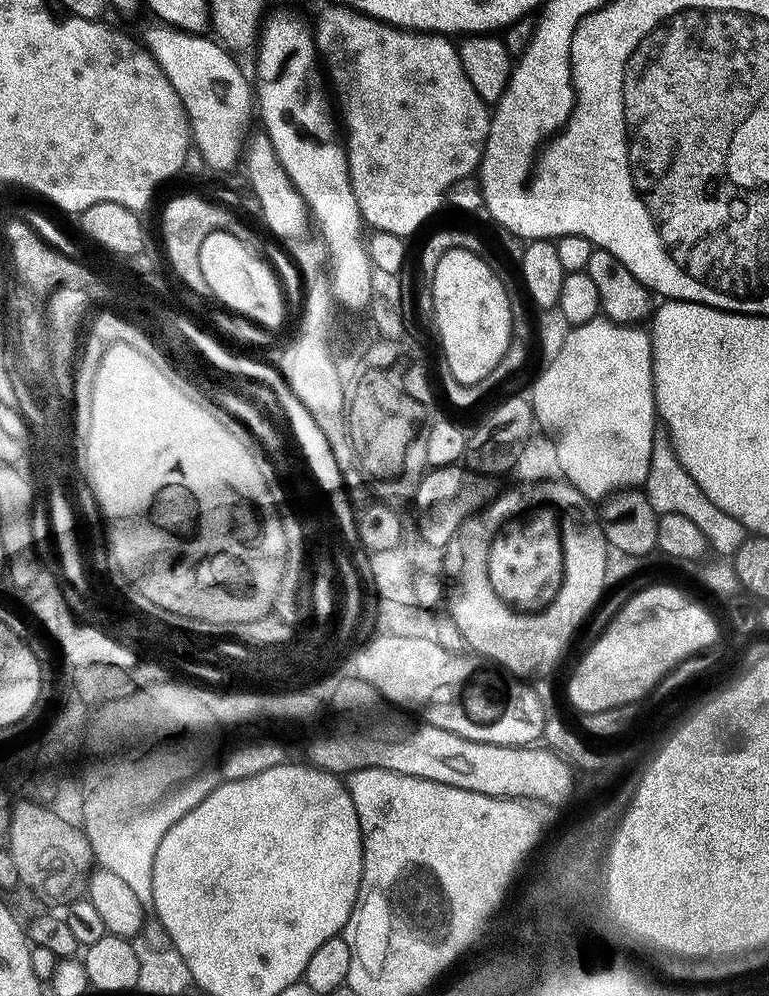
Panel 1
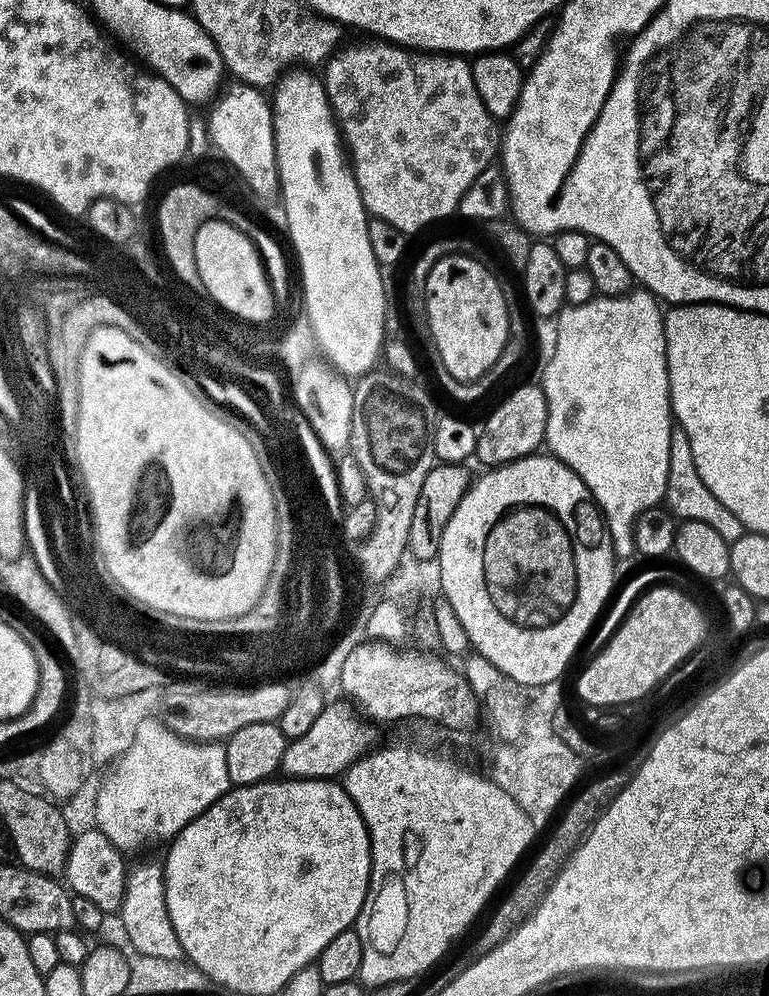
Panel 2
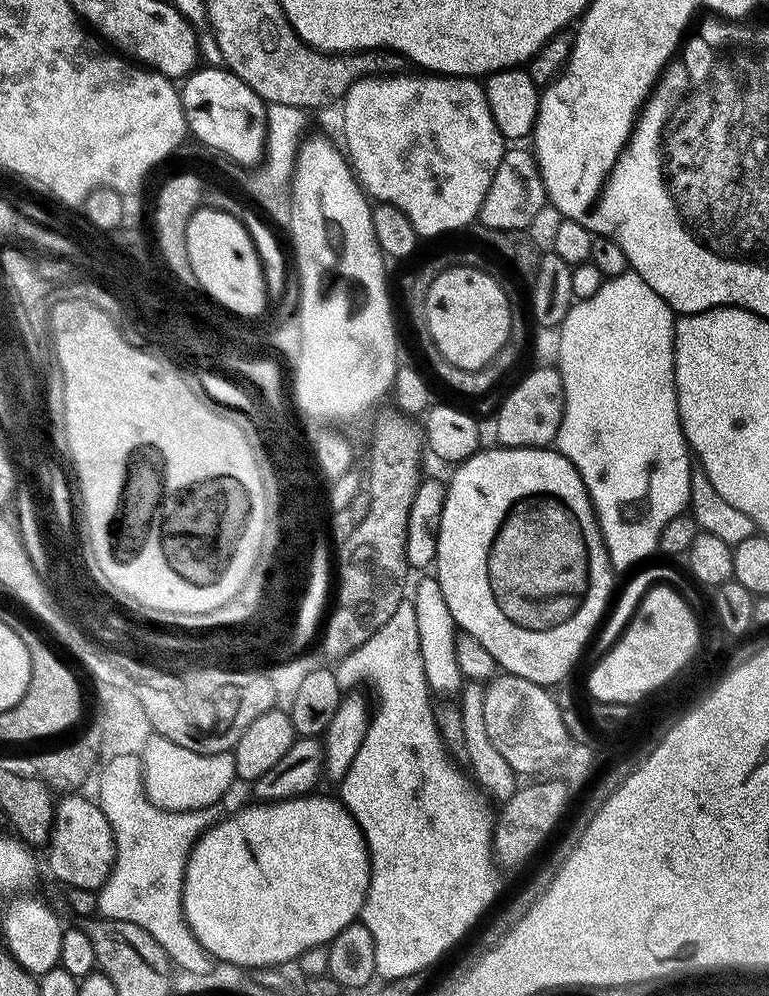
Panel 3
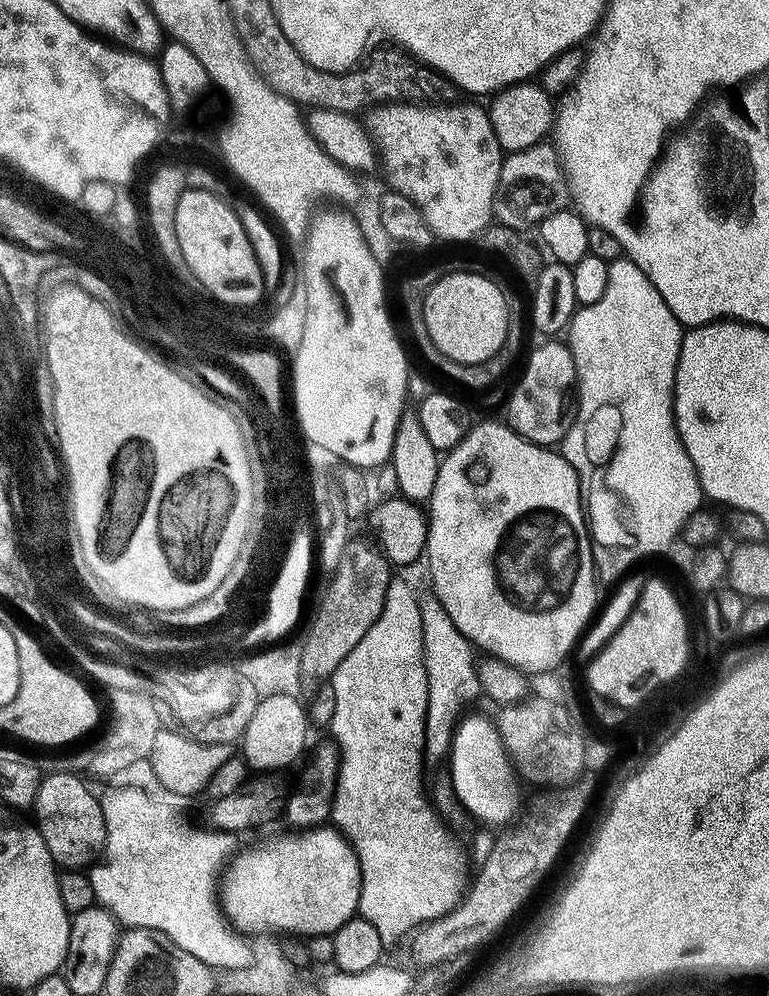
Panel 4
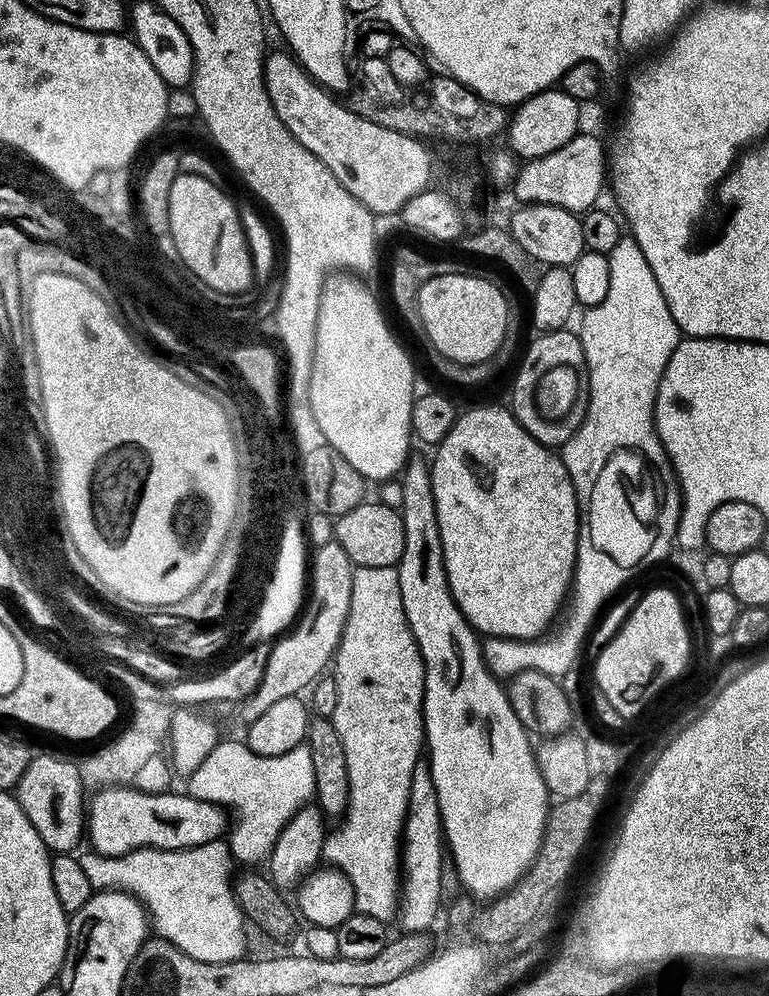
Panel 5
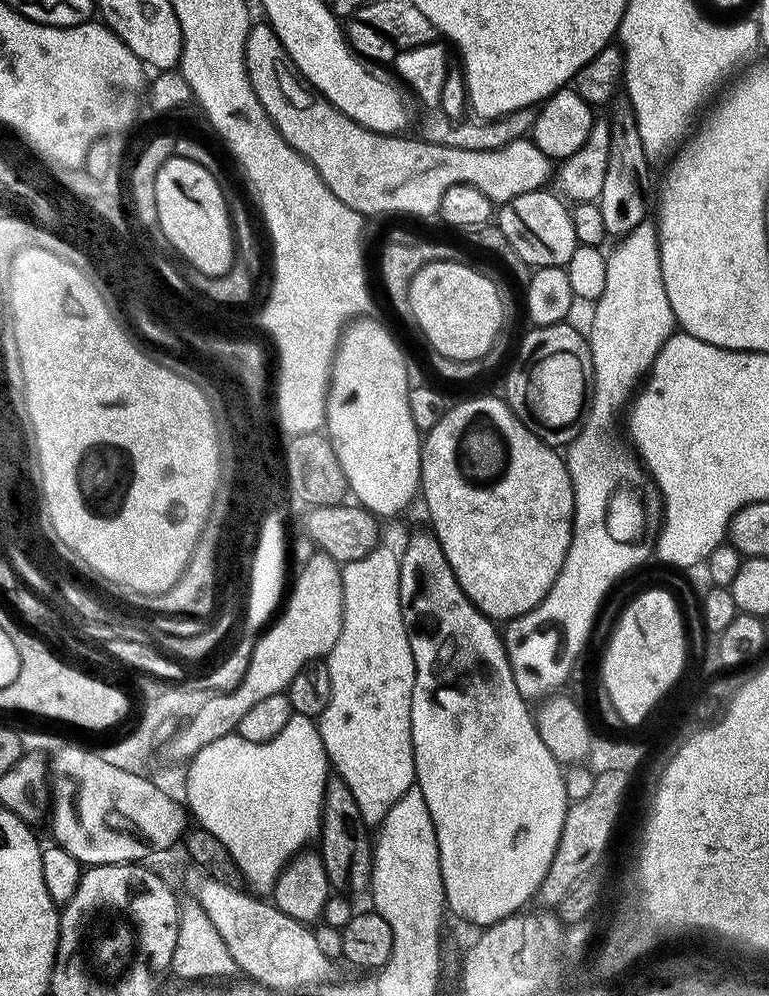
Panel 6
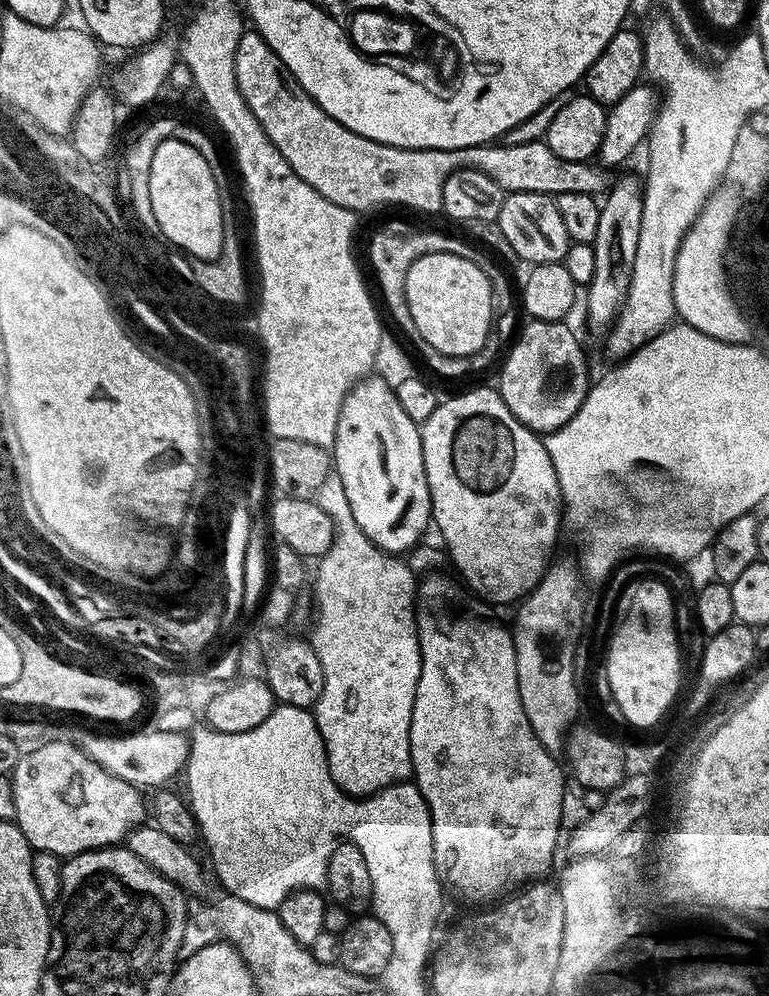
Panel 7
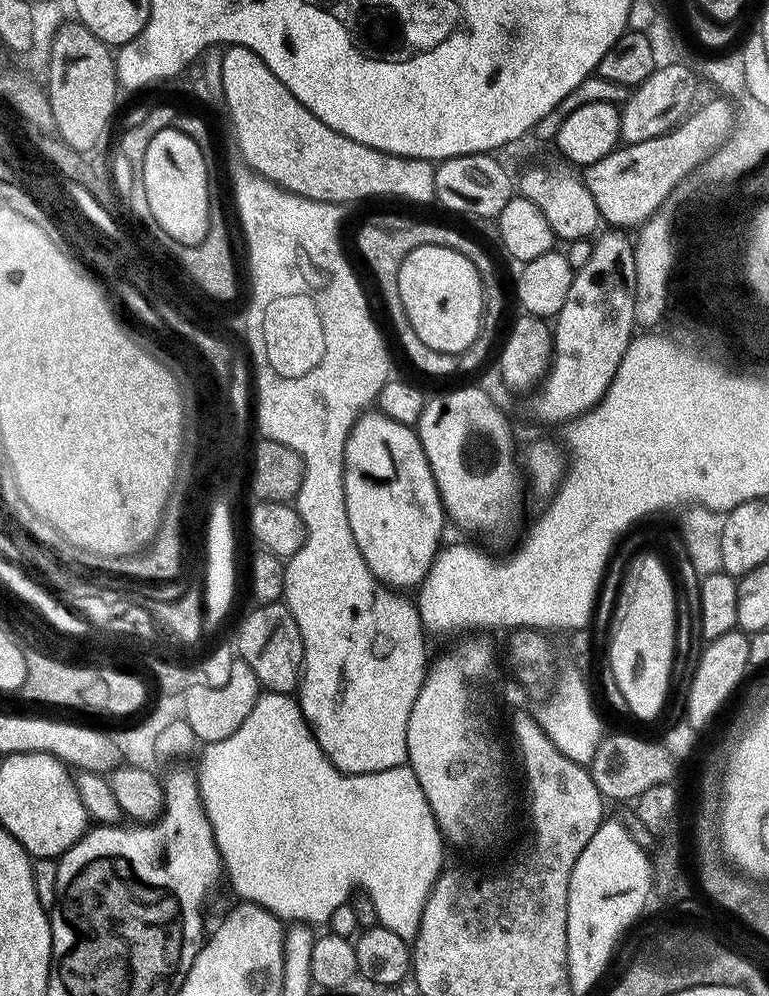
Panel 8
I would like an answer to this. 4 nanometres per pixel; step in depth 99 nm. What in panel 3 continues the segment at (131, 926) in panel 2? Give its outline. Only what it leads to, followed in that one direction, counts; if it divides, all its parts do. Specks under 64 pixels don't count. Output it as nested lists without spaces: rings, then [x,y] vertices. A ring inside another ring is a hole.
[[[120,754],[109,757],[101,765],[101,782],[99,782],[96,801],[106,820],[110,822],[115,840],[115,862],[107,882],[97,891],[97,913],[108,919],[130,922],[146,930],[171,963],[179,970],[190,974],[206,974],[214,969],[214,962],[204,948],[197,942],[196,936],[189,930],[184,917],[183,880],[189,854],[205,829],[212,827],[223,819],[221,805],[195,808],[193,811],[172,812],[156,807],[150,802],[144,788],[143,757],[134,754]]]

